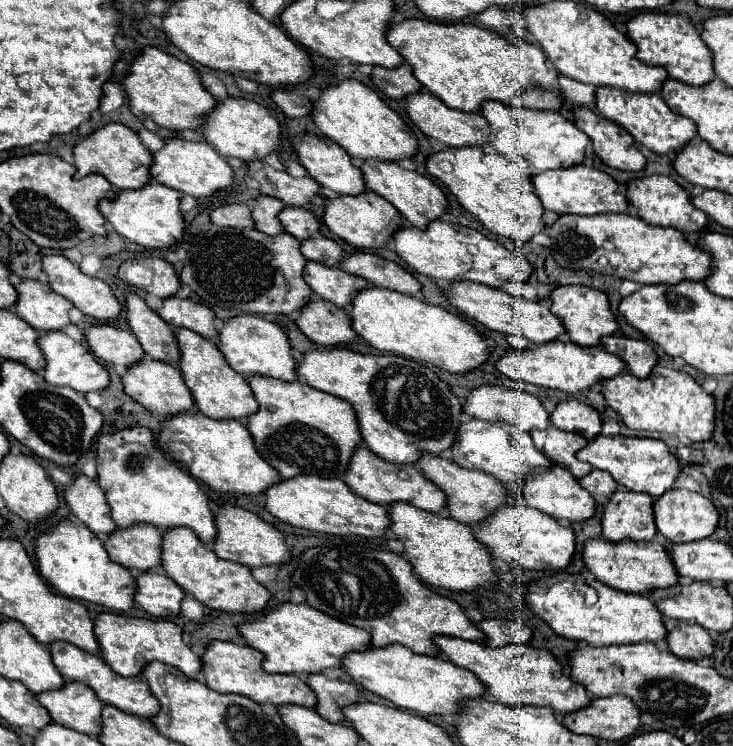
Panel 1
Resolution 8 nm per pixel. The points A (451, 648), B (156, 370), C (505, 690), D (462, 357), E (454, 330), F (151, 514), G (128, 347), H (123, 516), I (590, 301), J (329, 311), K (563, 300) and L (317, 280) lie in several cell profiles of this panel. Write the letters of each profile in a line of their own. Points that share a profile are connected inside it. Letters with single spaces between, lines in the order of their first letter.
A C
B
D E
F H
G
I K
J
L

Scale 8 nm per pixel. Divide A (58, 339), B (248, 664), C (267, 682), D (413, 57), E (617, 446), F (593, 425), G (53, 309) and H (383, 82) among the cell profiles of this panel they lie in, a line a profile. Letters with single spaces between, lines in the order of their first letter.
A
B C
D
E
F
G
H

